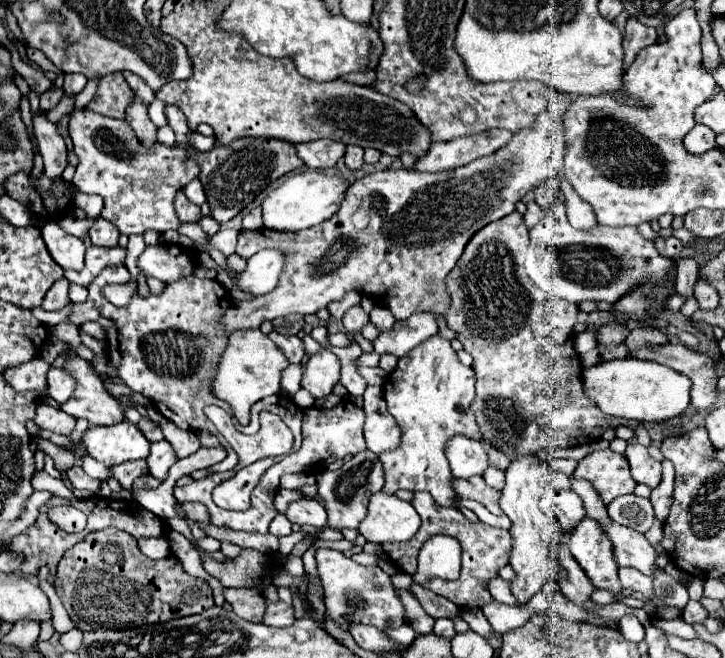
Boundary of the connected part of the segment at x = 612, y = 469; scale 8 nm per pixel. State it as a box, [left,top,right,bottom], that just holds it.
[574,449,636,505]

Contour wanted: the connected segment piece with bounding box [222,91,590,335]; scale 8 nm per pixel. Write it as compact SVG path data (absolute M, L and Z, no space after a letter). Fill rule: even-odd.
M552 91L548 95L546 109L534 119L534 125L514 133L510 143L492 153L490 157L480 157L470 165L462 165L458 169L450 169L446 173L418 173L408 169L384 169L376 171L368 177L358 179L346 193L340 211L324 221L322 225L298 231L298 233L280 233L272 229L256 229L256 231L240 231L236 253L244 259L258 253L260 249L278 249L286 255L286 263L282 269L282 277L278 279L276 289L270 295L256 297L252 301L234 301L230 309L222 315L224 331L230 335L238 329L254 329L264 321L274 321L288 313L316 313L326 307L330 301L338 301L346 291L362 291L380 305L388 307L396 319L408 319L418 311L436 311L446 313L450 305L450 297L446 293L446 275L456 265L462 255L468 239L484 225L498 221L500 217L514 211L514 205L542 181L558 177L560 183L566 183L568 207L574 211L590 209L586 201L582 201L566 177L562 177L562 161L566 155L566 141L562 129L562 113L570 107L572 97Z

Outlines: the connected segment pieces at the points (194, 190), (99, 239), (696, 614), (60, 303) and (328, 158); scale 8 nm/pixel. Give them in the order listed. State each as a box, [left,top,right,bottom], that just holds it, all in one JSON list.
[[184,179,206,205],[90,219,118,247],[682,601,708,623],[44,279,70,309],[296,139,346,169]]

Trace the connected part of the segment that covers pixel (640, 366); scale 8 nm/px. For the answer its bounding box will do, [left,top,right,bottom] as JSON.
[584,357,690,423]

